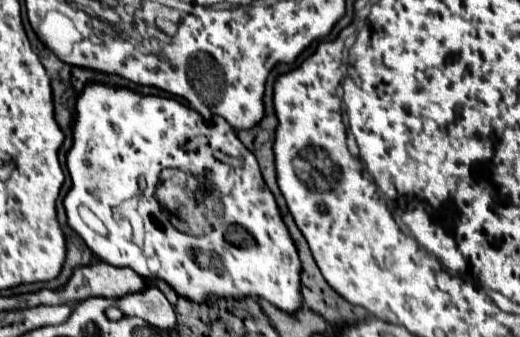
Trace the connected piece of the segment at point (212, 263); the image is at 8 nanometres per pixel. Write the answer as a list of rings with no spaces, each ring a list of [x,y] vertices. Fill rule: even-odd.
[[[87,82],[85,88],[79,92],[79,96],[77,96],[77,100],[75,100],[75,118],[73,118],[73,124],[71,124],[73,146],[71,146],[71,150],[67,152],[66,157],[67,168],[69,168],[71,182],[73,182],[69,194],[67,194],[65,200],[63,200],[63,206],[65,206],[65,210],[67,210],[67,224],[85,240],[85,244],[91,248],[91,252],[93,252],[99,260],[103,260],[103,262],[107,262],[107,264],[111,264],[111,266],[127,266],[127,268],[135,270],[135,272],[137,272],[141,278],[145,278],[145,280],[165,280],[177,294],[181,294],[181,296],[187,298],[189,302],[199,304],[199,302],[205,302],[209,296],[223,298],[223,300],[229,300],[229,302],[239,300],[239,298],[265,298],[267,302],[271,302],[271,304],[277,306],[279,310],[283,310],[283,312],[287,312],[287,314],[295,314],[295,312],[301,310],[301,306],[303,306],[303,294],[301,294],[301,260],[299,260],[295,242],[293,242],[293,238],[291,238],[291,234],[289,234],[289,230],[287,230],[287,224],[285,224],[283,218],[281,218],[281,212],[279,212],[279,206],[277,206],[277,202],[275,202],[275,196],[271,194],[271,190],[267,188],[267,184],[265,184],[265,180],[263,180],[263,176],[261,176],[259,162],[257,162],[255,154],[253,154],[251,150],[247,150],[247,148],[241,144],[241,140],[237,138],[235,130],[229,126],[229,122],[225,122],[225,118],[213,116],[211,120],[213,120],[213,124],[207,124],[205,118],[203,118],[197,110],[193,110],[193,108],[187,106],[187,104],[181,104],[181,102],[175,100],[175,98],[161,98],[161,96],[155,96],[155,94],[139,94],[139,92],[131,90],[131,88],[111,86],[111,84],[103,84],[103,82]],[[197,136],[203,136],[207,142],[191,142],[191,140],[197,138]],[[163,168],[179,168],[179,170],[191,172],[191,174],[199,174],[199,176],[209,178],[209,180],[217,186],[217,190],[221,192],[223,208],[225,208],[223,220],[221,220],[221,224],[219,224],[217,228],[213,228],[209,234],[203,234],[203,236],[191,236],[191,234],[179,232],[179,230],[167,220],[167,216],[163,214],[163,210],[161,210],[161,206],[159,206],[159,202],[157,202],[157,198],[155,198],[155,188],[157,188],[159,174],[161,174]],[[127,200],[129,200],[129,202],[137,202],[137,214],[139,214],[139,218],[143,220],[143,228],[137,230],[137,232],[135,232],[133,224],[131,224],[127,218],[115,220],[115,216],[113,216],[113,208],[117,208],[119,204],[123,204],[123,202],[127,202]],[[79,204],[87,204],[87,206],[105,222],[107,232],[109,232],[107,236],[95,234],[95,232],[81,220],[81,216],[79,216],[79,212],[77,212]]]

